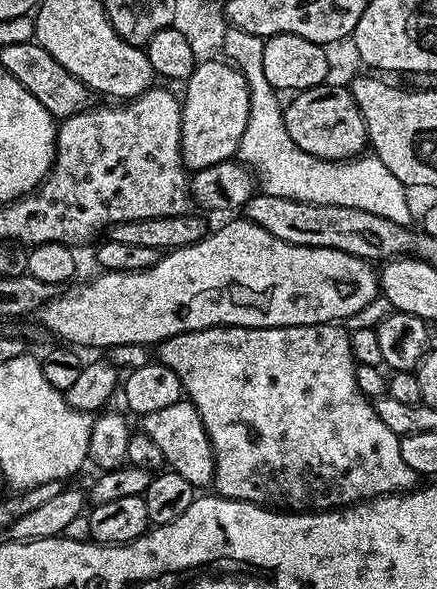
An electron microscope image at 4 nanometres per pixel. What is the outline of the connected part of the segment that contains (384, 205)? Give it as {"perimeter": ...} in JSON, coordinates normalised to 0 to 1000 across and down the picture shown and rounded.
{"perimeter":[[[522,48],[506,87],[513,98],[561,127],[563,144],[570,148],[570,209],[561,209],[561,229],[551,229],[542,267],[581,294],[600,326],[698,345],[753,345],[771,351],[817,351],[817,358],[844,358],[854,365],[867,365],[872,372],[895,372],[911,382],[931,382],[938,377],[941,348],[931,343],[934,316],[922,314],[908,304],[908,297],[899,297],[899,290],[890,290],[890,284],[872,277],[872,270],[854,263],[824,263],[799,273],[746,273],[691,256],[689,250],[670,241],[661,222],[652,217],[650,180],[645,170],[638,171],[641,160],[606,129],[600,65],[570,59],[568,54],[549,49]]]}

